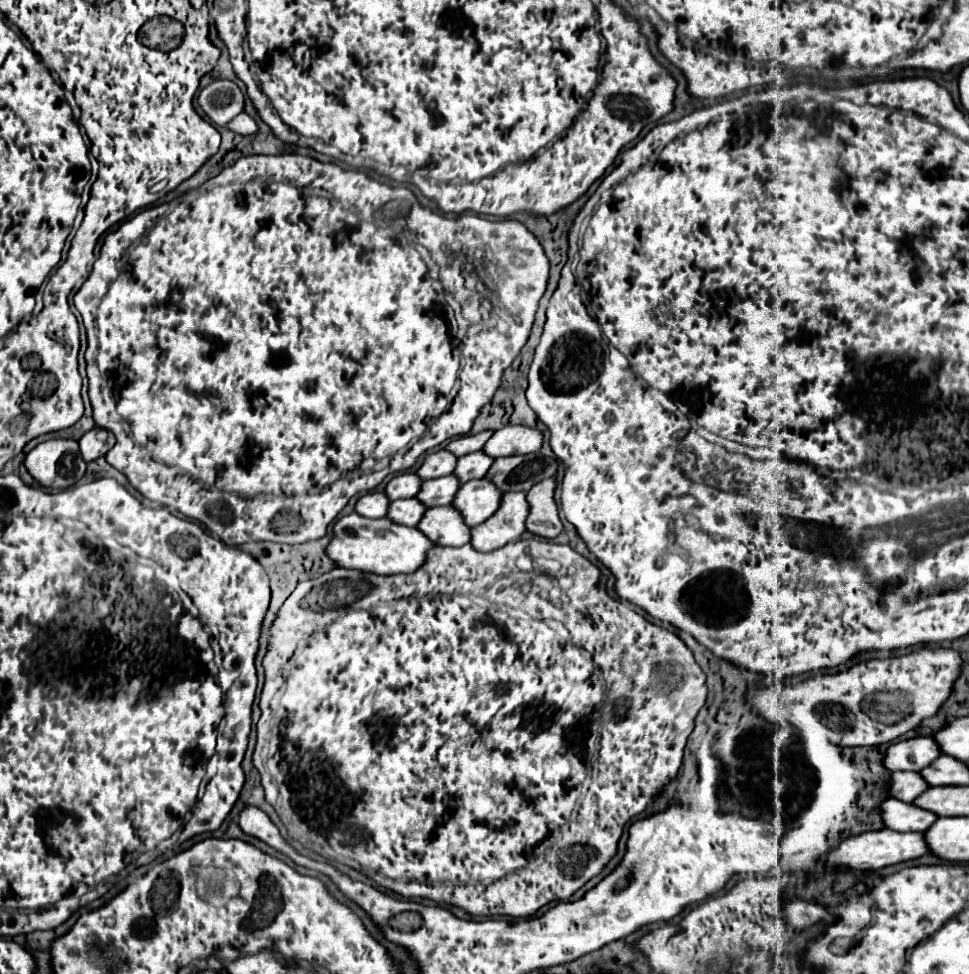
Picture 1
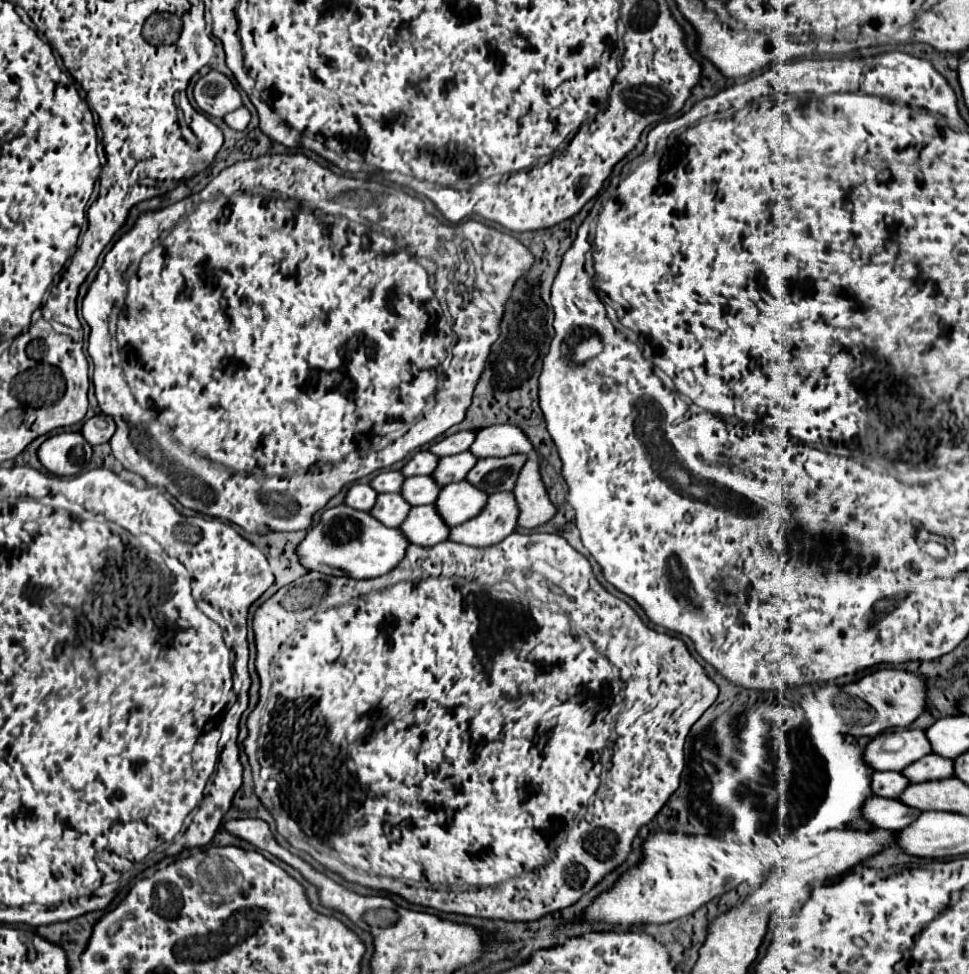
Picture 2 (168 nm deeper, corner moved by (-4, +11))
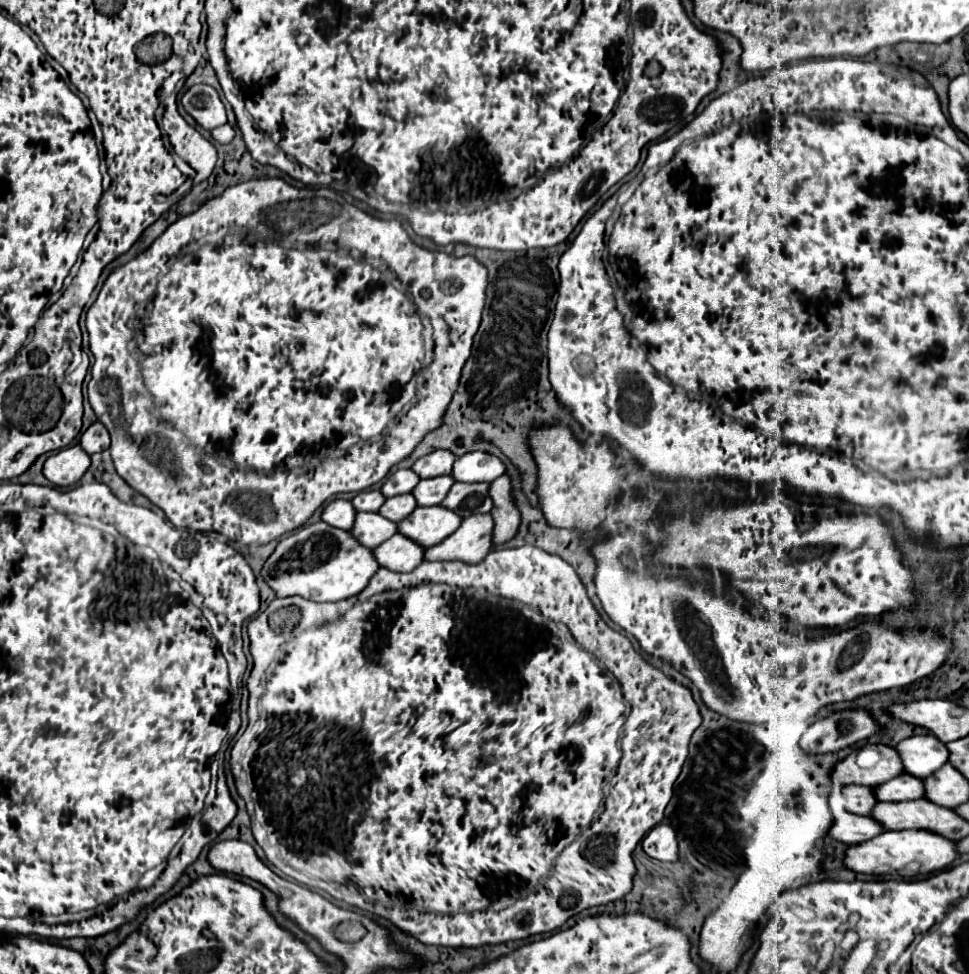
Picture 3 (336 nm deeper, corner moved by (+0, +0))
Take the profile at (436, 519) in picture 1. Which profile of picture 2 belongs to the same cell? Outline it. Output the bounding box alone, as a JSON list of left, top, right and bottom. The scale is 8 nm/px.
[400,505,450,547]

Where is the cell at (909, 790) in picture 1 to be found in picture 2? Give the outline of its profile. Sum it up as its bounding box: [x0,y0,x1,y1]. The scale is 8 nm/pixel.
[870,771,908,799]

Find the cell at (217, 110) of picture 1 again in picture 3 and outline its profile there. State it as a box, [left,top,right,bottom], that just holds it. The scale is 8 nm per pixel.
[182,84,228,130]

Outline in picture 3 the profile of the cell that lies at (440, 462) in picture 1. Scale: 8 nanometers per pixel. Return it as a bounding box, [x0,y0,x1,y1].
[380,470,420,498]

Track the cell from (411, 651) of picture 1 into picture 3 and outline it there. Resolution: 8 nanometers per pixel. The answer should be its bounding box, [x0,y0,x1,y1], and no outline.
[232,545,702,946]

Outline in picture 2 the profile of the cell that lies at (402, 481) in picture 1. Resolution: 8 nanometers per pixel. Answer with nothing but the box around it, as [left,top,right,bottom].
[370,471,404,493]

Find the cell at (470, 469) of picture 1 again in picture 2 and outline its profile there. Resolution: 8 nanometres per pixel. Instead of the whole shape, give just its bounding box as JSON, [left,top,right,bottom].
[432,451,476,487]

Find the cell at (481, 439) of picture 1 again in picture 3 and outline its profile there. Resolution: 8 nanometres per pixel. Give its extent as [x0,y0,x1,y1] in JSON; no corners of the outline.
[412,450,456,478]

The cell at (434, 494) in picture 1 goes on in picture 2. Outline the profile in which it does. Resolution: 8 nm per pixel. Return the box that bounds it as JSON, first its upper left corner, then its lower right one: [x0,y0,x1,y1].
[400,475,440,507]

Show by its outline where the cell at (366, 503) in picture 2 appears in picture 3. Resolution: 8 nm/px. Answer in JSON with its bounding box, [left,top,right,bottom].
[322,498,356,530]

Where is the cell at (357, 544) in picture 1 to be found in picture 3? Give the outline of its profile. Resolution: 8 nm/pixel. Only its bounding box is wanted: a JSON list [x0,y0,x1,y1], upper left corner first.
[262,522,380,602]

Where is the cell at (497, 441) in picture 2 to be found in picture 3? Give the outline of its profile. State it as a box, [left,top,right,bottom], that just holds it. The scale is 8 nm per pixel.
[452,452,506,482]

